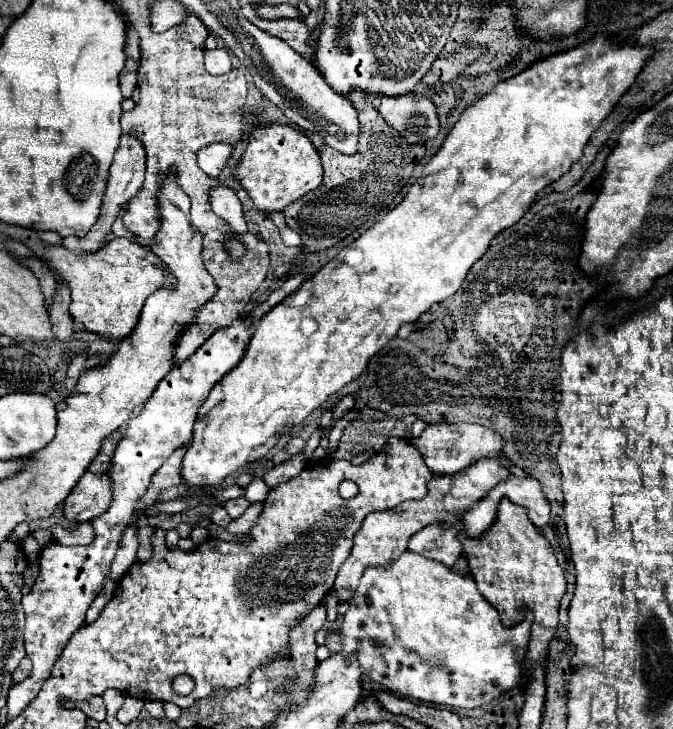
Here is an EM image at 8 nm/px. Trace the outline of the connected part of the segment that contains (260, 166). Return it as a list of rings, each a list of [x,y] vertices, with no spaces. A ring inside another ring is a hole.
[[[260,124],[250,128],[248,136],[250,138],[246,152],[238,160],[234,176],[252,198],[256,210],[264,214],[282,212],[288,204],[296,202],[306,192],[316,190],[320,186],[322,182],[320,156],[312,140],[304,132],[288,124],[270,124],[270,126]]]

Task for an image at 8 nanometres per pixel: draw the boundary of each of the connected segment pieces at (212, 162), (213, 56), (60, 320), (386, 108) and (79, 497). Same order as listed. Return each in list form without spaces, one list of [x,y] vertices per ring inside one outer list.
[[[208,144],[198,152],[198,166],[208,174],[208,176],[218,176],[222,166],[226,164],[226,160],[232,154],[232,146],[230,144]]]
[[[205,50],[204,64],[210,74],[226,74],[232,68],[226,50]]]
[[[58,282],[58,290],[56,290],[56,298],[54,304],[50,308],[50,320],[52,320],[52,332],[56,336],[56,340],[60,340],[62,344],[70,344],[74,340],[74,318],[68,312],[70,306],[70,292],[68,286],[64,282]]]
[[[406,94],[402,98],[382,98],[378,112],[410,144],[422,144],[438,134],[438,114],[426,96]]]
[[[86,472],[64,500],[64,514],[72,522],[88,522],[102,514],[112,502],[110,474]]]

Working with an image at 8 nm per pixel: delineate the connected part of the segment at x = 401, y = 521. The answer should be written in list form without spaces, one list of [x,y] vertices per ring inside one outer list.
[[[500,456],[500,458],[476,462],[474,470],[462,470],[462,474],[436,476],[430,480],[428,496],[424,500],[408,500],[408,502],[402,502],[400,506],[396,506],[394,510],[370,514],[364,520],[364,524],[360,526],[358,534],[354,536],[352,552],[350,552],[348,560],[342,564],[330,592],[338,598],[338,602],[348,602],[354,596],[364,570],[368,566],[390,566],[394,560],[398,560],[406,552],[406,544],[412,534],[416,534],[418,530],[422,530],[430,524],[442,524],[442,526],[456,524],[462,518],[462,512],[476,506],[496,484],[510,478],[512,472],[506,466],[506,462],[510,462],[510,460],[506,456]]]

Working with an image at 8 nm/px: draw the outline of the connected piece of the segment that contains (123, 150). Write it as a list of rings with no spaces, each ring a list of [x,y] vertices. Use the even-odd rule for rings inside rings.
[[[124,134],[124,136],[120,138],[120,146],[118,146],[116,156],[114,156],[114,162],[112,162],[112,166],[110,166],[108,188],[106,188],[106,192],[104,192],[104,200],[102,200],[102,208],[100,208],[100,216],[98,216],[96,224],[94,224],[92,230],[90,230],[86,236],[82,236],[82,238],[80,238],[80,236],[66,236],[66,238],[62,240],[62,244],[64,244],[66,248],[70,248],[70,250],[74,250],[74,252],[94,252],[94,250],[98,250],[98,248],[106,242],[106,238],[108,238],[108,234],[110,234],[110,226],[112,226],[112,222],[116,220],[116,216],[120,214],[122,206],[142,190],[144,172],[146,172],[144,160],[146,160],[146,154],[144,154],[142,142],[138,142],[138,138],[134,138],[134,136],[126,136],[126,134]]]

